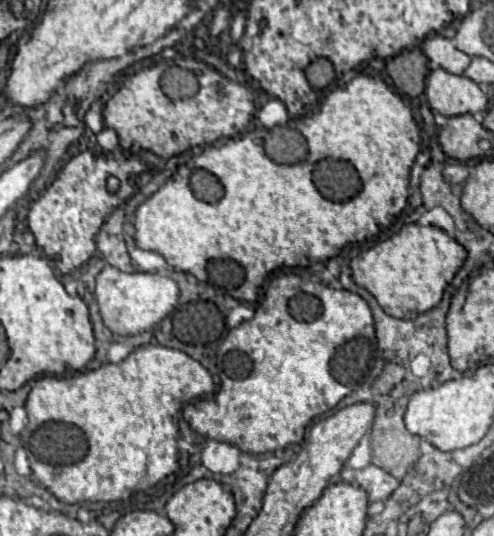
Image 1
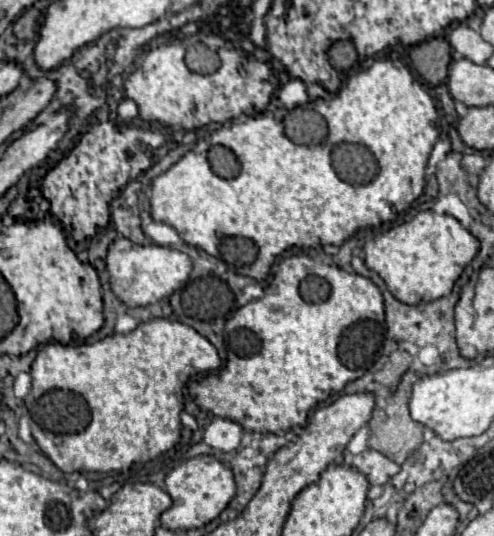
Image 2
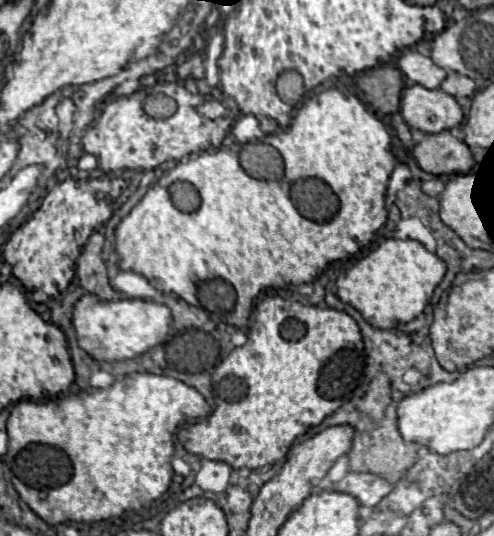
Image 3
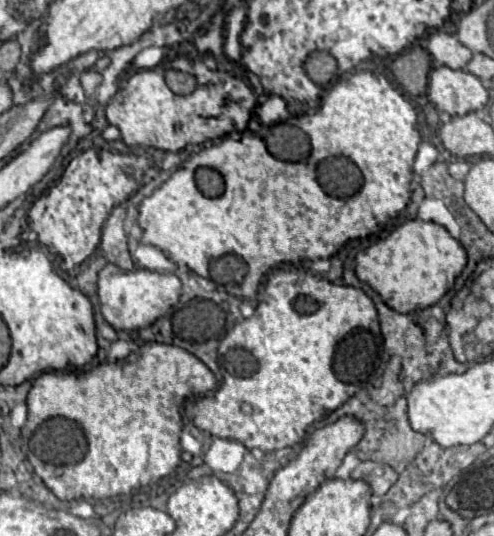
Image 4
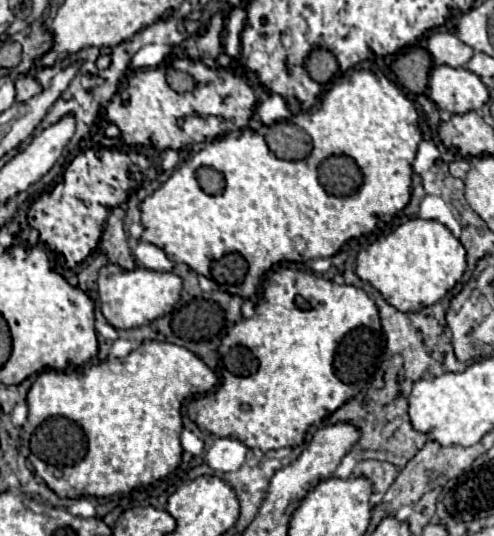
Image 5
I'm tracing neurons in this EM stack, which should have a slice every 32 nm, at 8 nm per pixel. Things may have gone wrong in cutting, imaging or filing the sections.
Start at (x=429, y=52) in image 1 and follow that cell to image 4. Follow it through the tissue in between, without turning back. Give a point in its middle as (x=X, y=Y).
(x=445, y=50)

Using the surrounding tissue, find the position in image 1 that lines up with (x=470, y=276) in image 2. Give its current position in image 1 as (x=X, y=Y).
(x=459, y=285)

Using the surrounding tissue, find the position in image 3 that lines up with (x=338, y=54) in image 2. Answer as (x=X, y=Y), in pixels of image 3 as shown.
(x=285, y=87)

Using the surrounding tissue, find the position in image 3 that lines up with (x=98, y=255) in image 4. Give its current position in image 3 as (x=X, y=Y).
(x=74, y=285)

